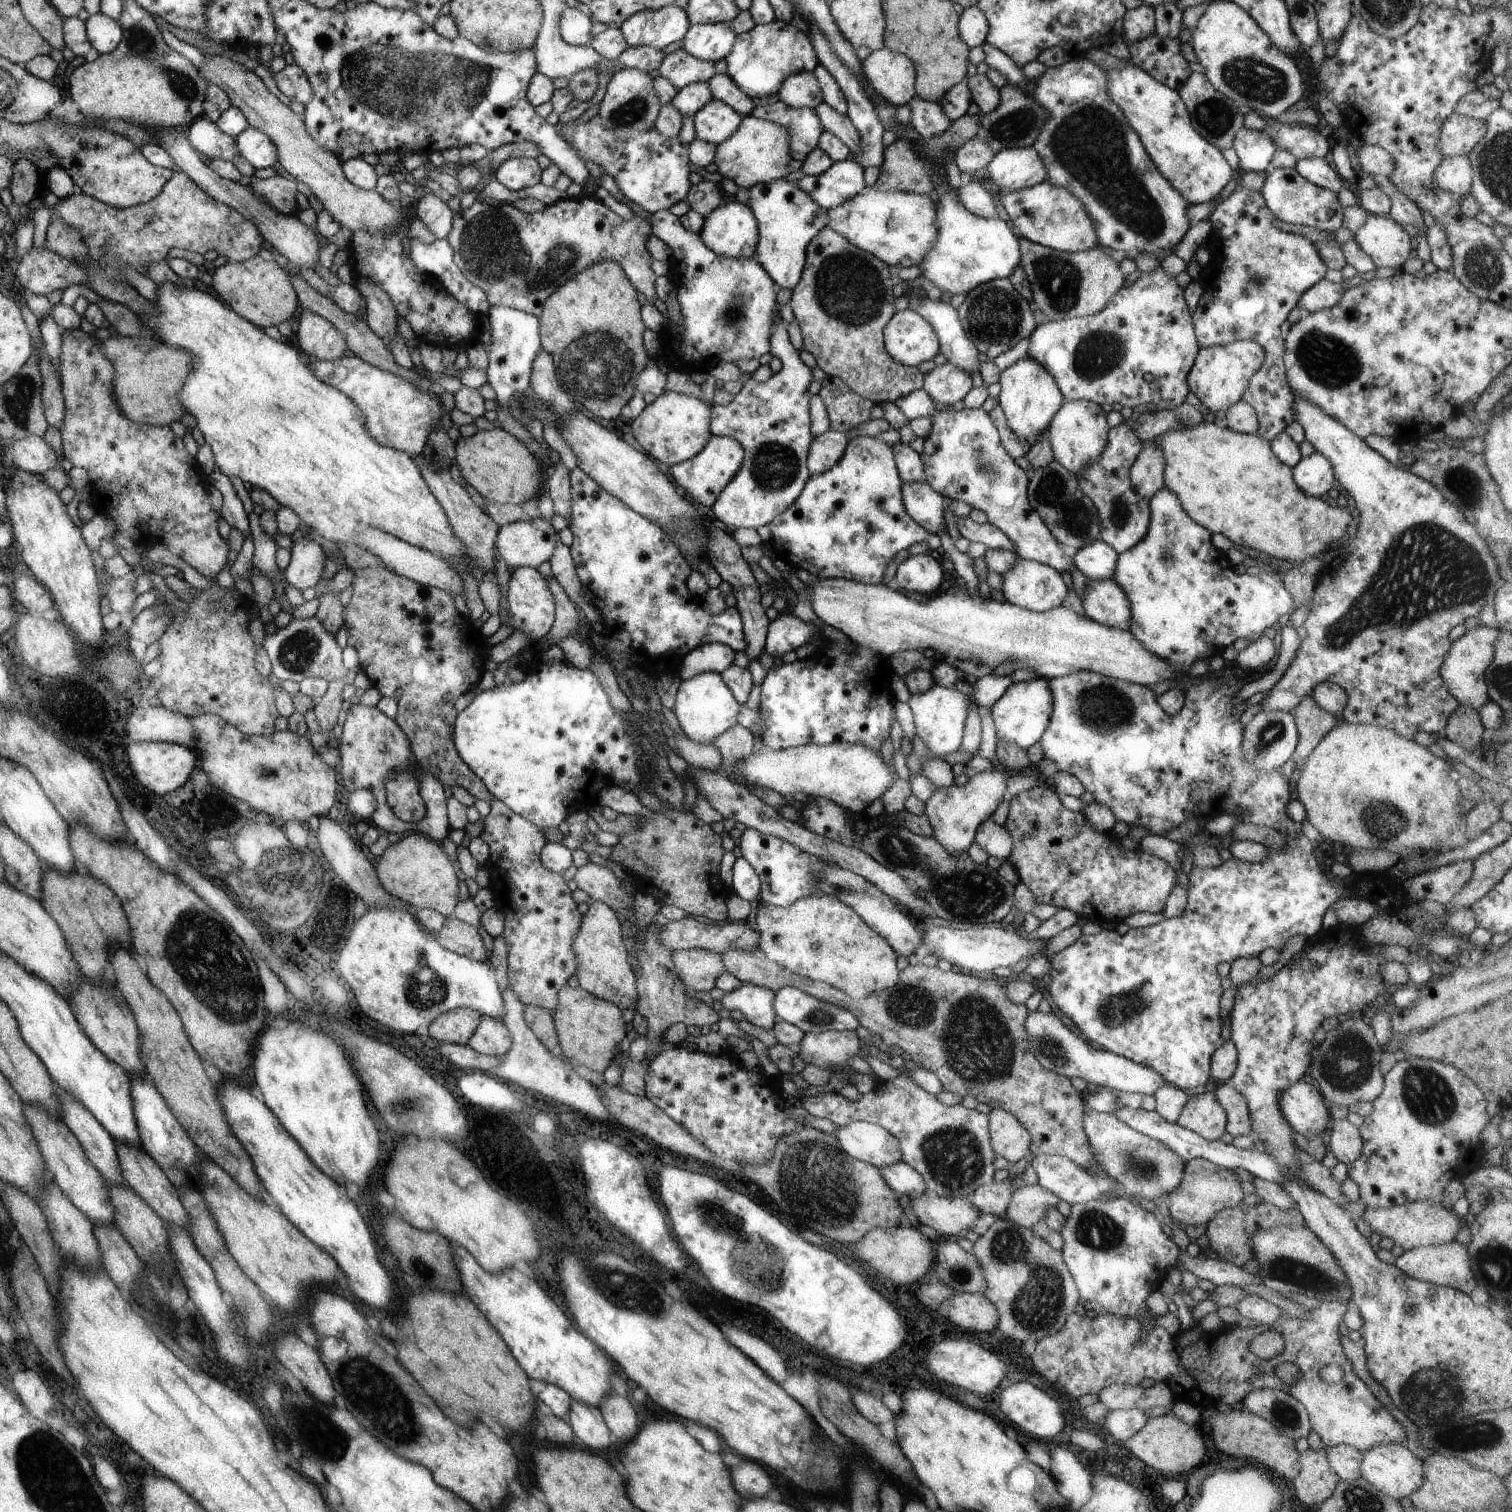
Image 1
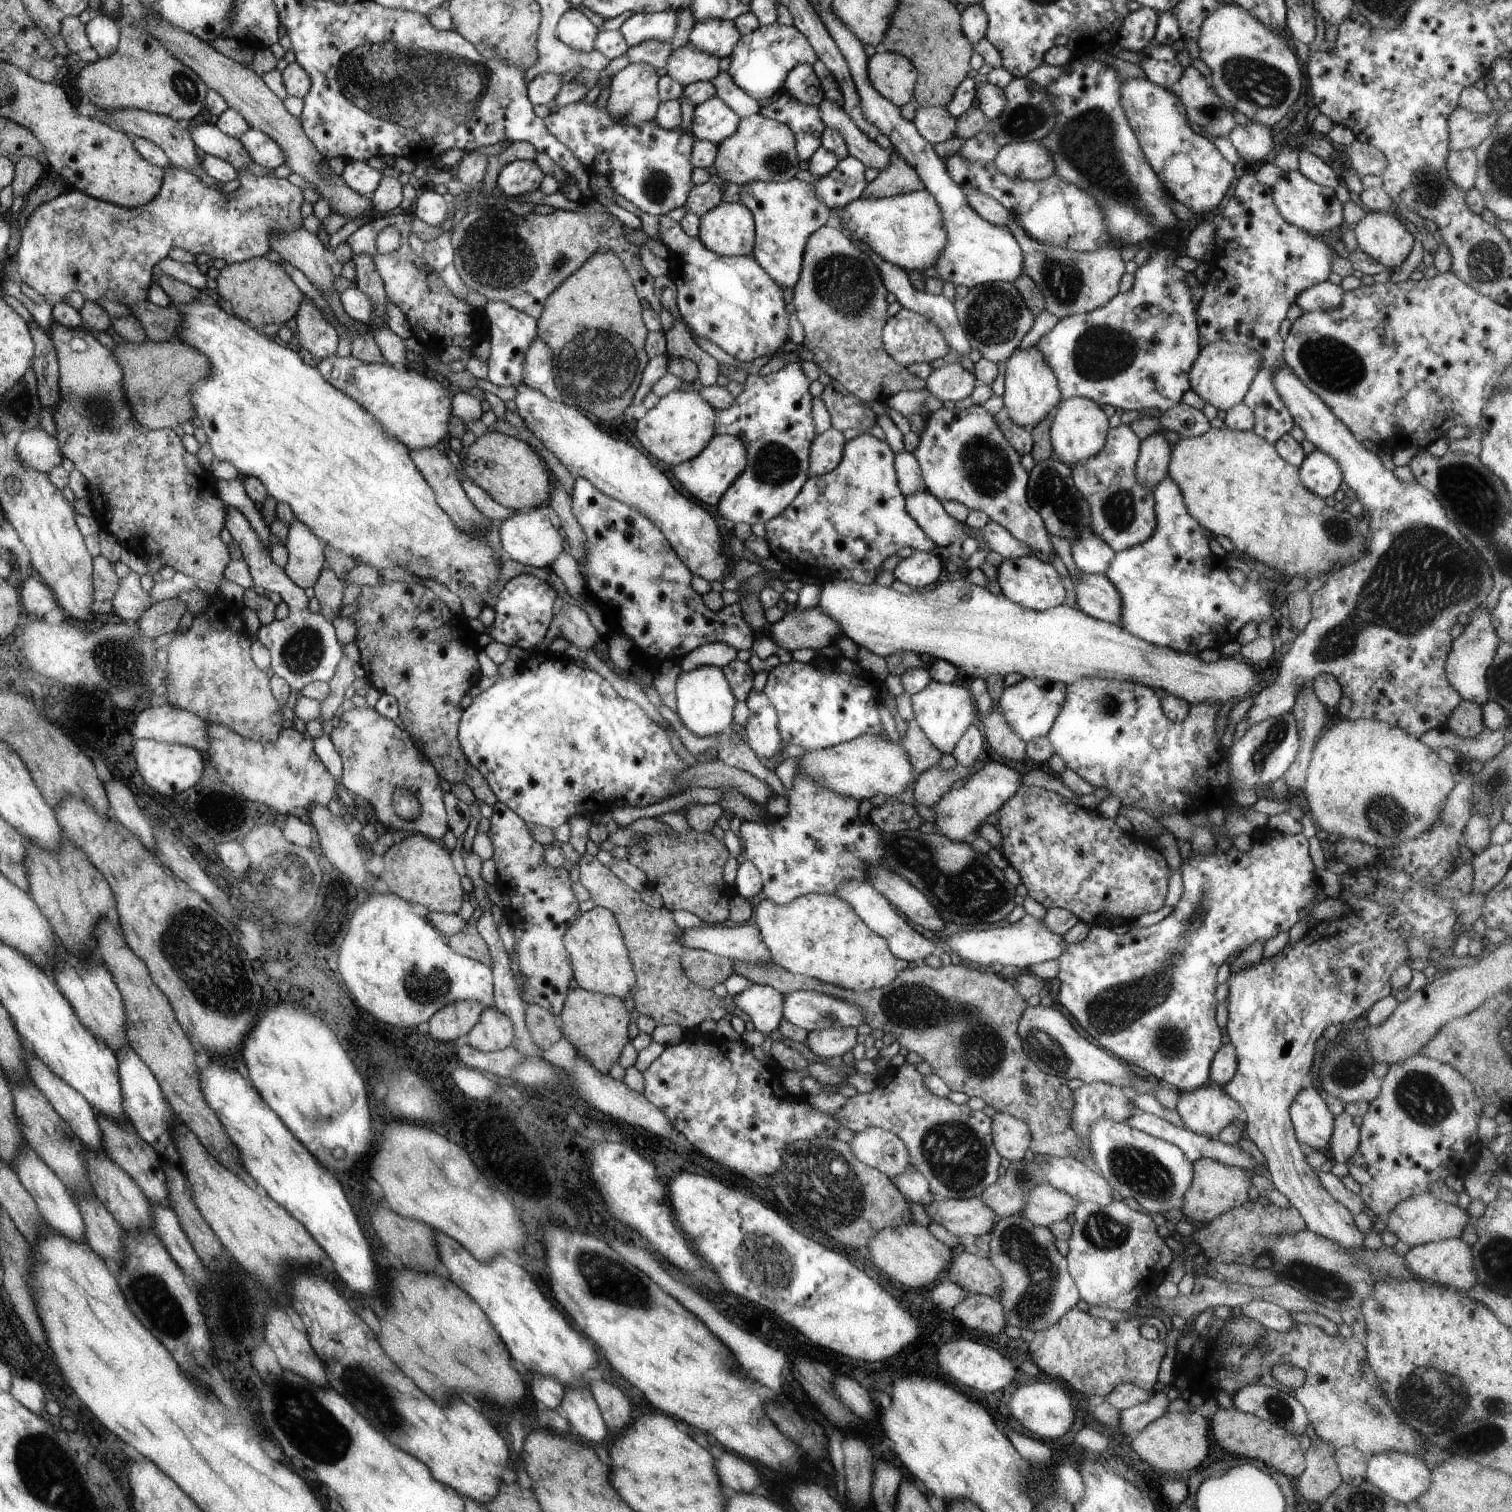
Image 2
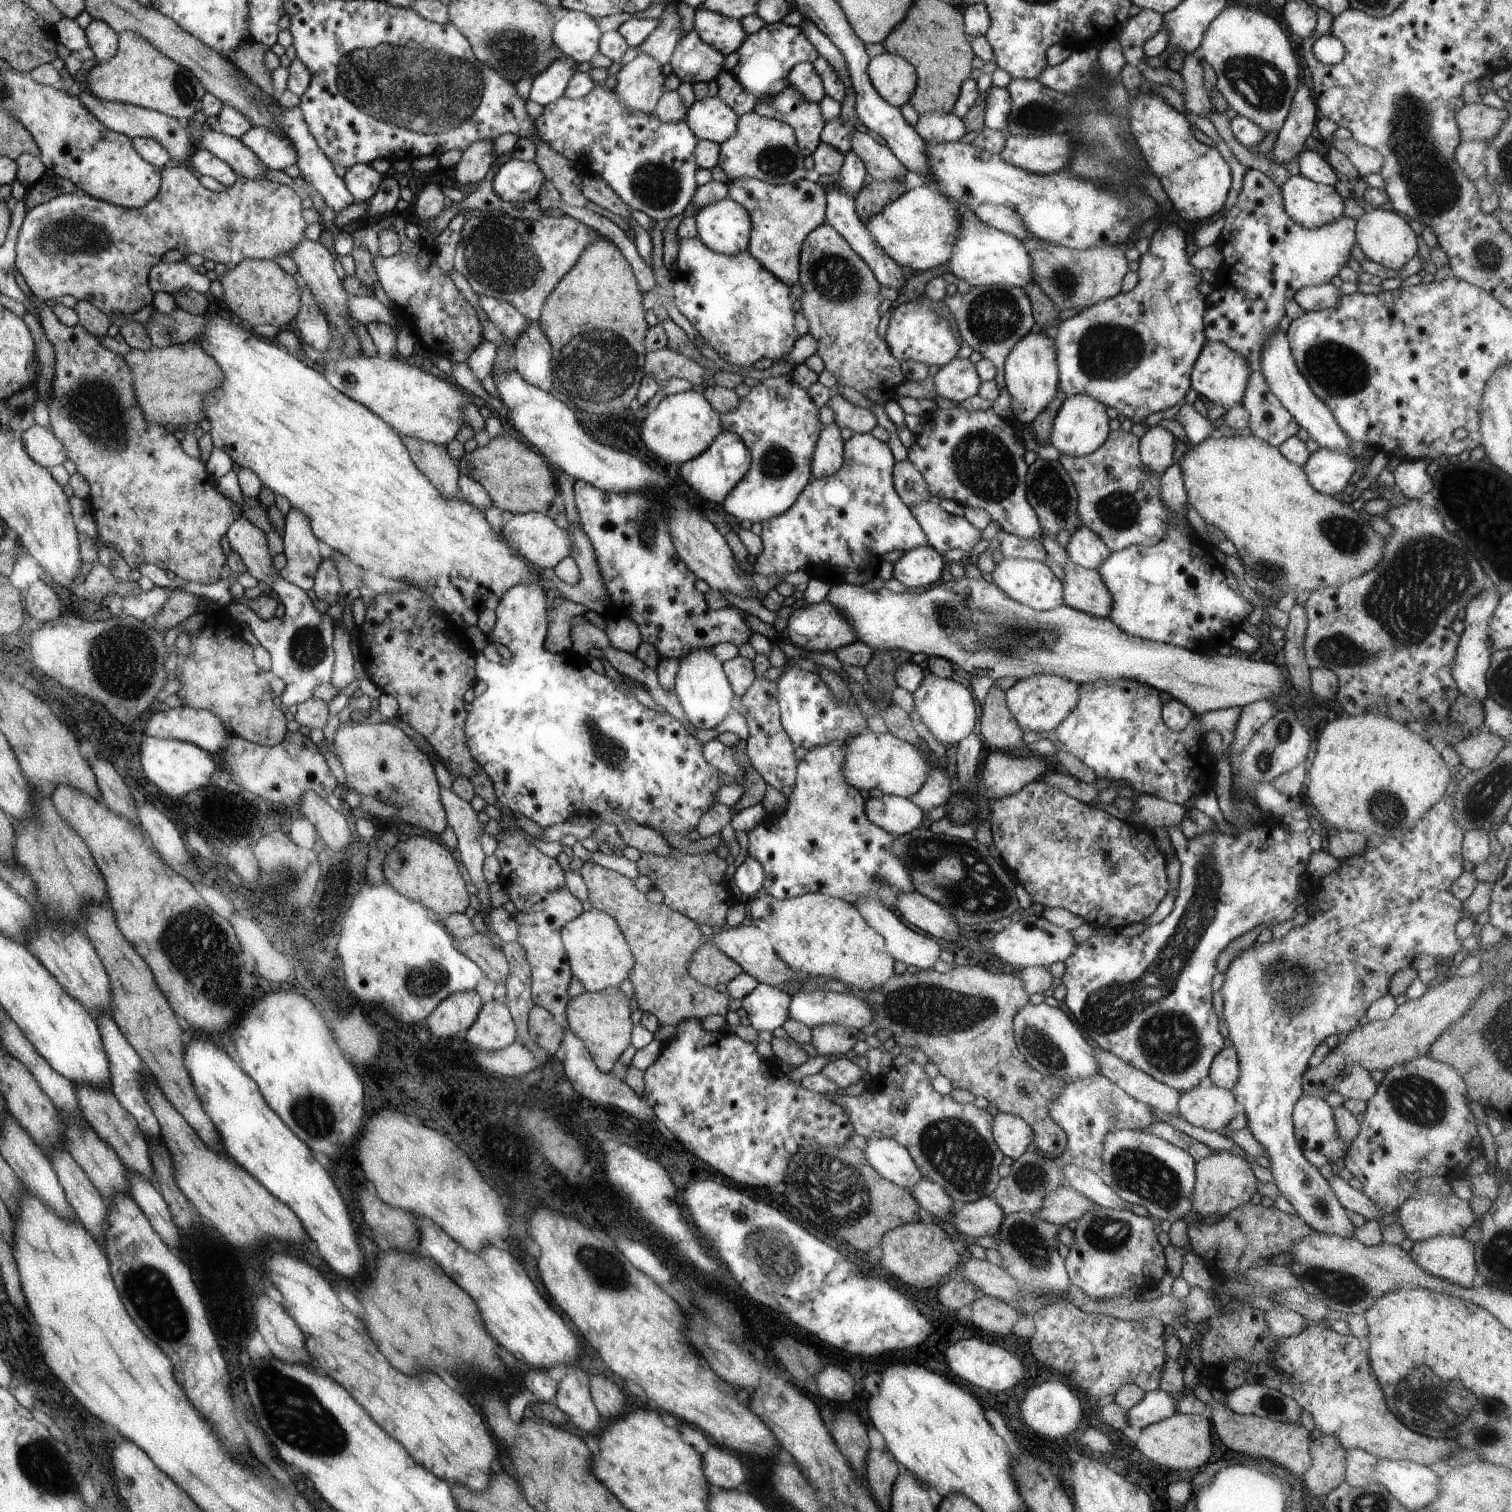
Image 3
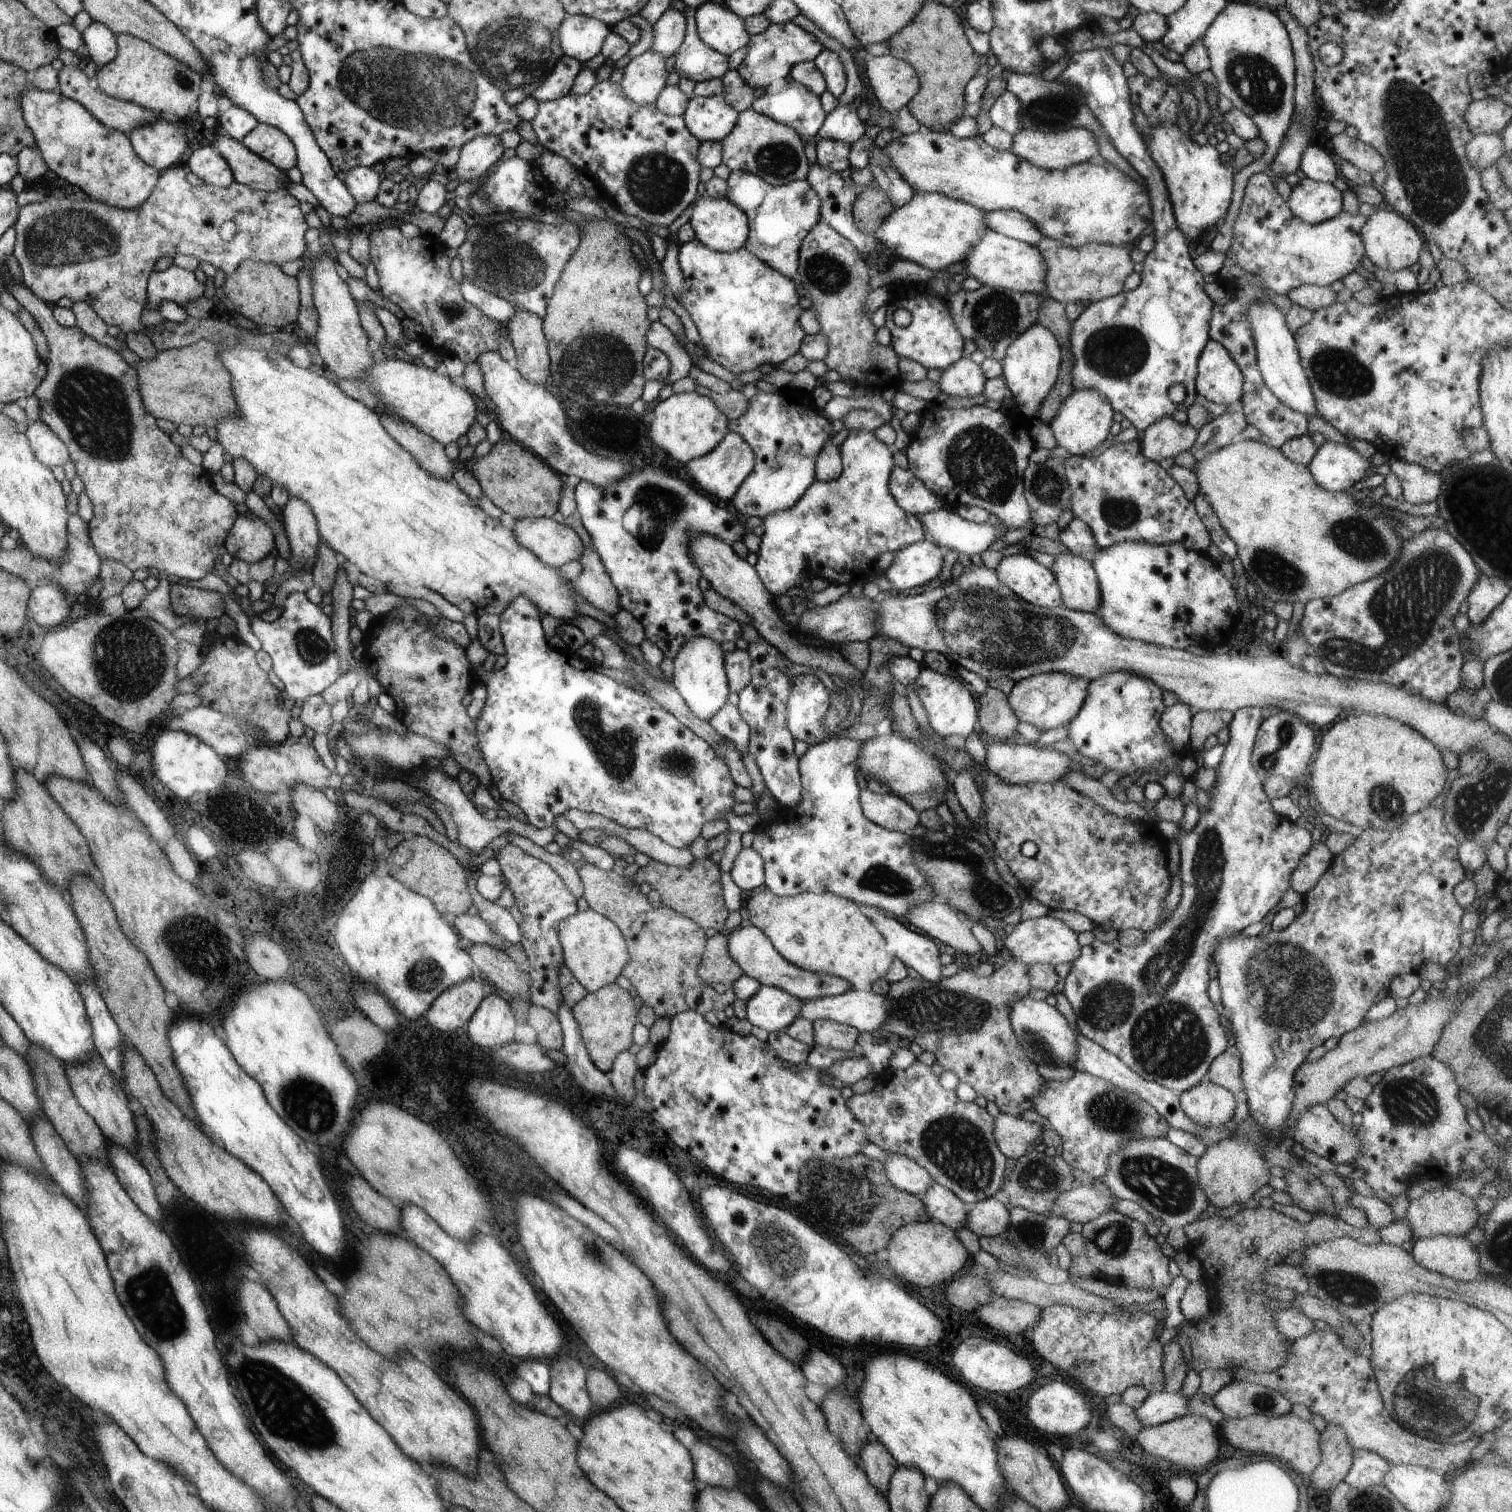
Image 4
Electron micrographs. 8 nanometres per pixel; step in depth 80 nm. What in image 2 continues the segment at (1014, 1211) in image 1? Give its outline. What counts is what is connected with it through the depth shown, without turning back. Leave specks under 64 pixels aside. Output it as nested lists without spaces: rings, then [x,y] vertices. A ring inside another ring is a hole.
[[[1044,1184],[1029,1190],[1023,1212],[1019,1214],[1035,1225],[1049,1227],[1052,1223],[1066,1221],[1078,1204],[1067,1192]]]

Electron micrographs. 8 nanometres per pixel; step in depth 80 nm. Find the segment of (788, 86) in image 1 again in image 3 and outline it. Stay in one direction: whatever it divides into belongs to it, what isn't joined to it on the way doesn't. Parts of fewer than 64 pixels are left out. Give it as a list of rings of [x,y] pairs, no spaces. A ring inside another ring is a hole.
[[[810,63],[796,64],[788,73],[786,83],[796,88],[810,102],[819,103],[826,95],[820,76]]]

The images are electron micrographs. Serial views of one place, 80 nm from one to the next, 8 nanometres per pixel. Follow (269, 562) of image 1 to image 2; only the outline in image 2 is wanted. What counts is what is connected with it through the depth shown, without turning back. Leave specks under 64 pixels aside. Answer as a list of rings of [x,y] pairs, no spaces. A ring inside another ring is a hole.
[[[239,479],[235,482],[221,481],[218,490],[228,507],[235,508],[246,516],[252,528],[258,533],[260,540],[269,550],[271,546],[268,541],[269,527],[266,526],[261,516],[261,511],[256,509],[255,502],[251,498],[248,498],[248,495],[245,493],[245,488],[241,480]]]

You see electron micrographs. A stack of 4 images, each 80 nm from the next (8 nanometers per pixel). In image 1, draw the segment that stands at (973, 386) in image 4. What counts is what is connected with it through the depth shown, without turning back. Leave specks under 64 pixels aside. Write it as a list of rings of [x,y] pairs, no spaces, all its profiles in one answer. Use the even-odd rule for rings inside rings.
[[[947,362],[924,375],[923,389],[929,397],[943,407],[954,404],[972,390],[970,372]]]

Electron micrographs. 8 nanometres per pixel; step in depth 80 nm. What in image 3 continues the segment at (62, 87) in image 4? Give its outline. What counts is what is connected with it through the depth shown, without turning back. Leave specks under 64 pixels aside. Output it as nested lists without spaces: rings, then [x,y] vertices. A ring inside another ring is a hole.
[[[88,88],[80,89],[77,98],[108,129],[128,135],[133,140],[136,137],[156,139],[168,147],[168,150],[172,150],[173,157],[179,164],[187,164],[186,158],[188,158],[190,142],[186,125],[179,119],[141,106],[101,99]]]

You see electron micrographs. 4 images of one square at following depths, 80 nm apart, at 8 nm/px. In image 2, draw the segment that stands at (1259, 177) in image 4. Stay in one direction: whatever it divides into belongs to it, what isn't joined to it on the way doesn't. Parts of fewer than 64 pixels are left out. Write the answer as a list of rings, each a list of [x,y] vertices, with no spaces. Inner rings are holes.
[[[1248,172],[1244,174],[1238,182],[1236,182],[1236,188],[1234,188],[1234,196],[1228,202],[1228,205],[1218,216],[1214,218],[1214,224],[1216,224],[1216,234],[1214,239],[1214,244],[1210,250],[1211,262],[1208,265],[1212,268],[1212,276],[1206,282],[1204,282],[1204,296],[1198,302],[1197,308],[1197,323],[1199,335],[1202,340],[1202,344],[1213,343],[1214,341],[1226,341],[1239,345],[1246,345],[1252,350],[1255,350],[1261,358],[1259,369],[1257,370],[1256,376],[1252,379],[1250,383],[1247,394],[1245,395],[1244,402],[1246,406],[1252,410],[1254,413],[1255,423],[1252,427],[1252,432],[1255,432],[1258,436],[1264,438],[1269,443],[1274,444],[1279,438],[1282,438],[1285,434],[1289,434],[1292,427],[1295,426],[1292,415],[1286,408],[1284,402],[1280,398],[1280,395],[1276,392],[1273,383],[1273,374],[1279,369],[1279,366],[1284,363],[1284,353],[1283,353],[1283,340],[1280,337],[1280,332],[1278,331],[1280,323],[1286,318],[1286,312],[1288,308],[1295,304],[1296,297],[1306,289],[1317,285],[1318,283],[1328,281],[1328,276],[1333,272],[1331,269],[1331,264],[1336,252],[1328,241],[1324,240],[1322,235],[1311,234],[1310,231],[1305,231],[1296,225],[1290,224],[1277,209],[1275,202],[1273,201],[1273,194],[1270,187],[1264,185],[1256,179],[1256,174],[1254,172]]]

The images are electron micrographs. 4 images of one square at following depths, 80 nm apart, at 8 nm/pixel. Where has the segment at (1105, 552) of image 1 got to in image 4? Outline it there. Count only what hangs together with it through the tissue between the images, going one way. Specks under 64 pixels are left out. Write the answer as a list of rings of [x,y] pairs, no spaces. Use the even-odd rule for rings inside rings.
[[[1076,516],[1059,532],[1059,540],[1069,548],[1070,553],[1083,559],[1092,560],[1096,552],[1100,550],[1094,542],[1092,531],[1088,525]]]

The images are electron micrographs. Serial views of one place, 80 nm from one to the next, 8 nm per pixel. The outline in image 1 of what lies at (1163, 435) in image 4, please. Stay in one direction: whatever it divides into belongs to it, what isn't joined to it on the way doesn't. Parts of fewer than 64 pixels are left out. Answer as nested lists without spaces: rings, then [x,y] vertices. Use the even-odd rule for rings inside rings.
[[[1154,439],[1143,442],[1129,473],[1135,491],[1144,498],[1150,499],[1165,486],[1165,456]]]

